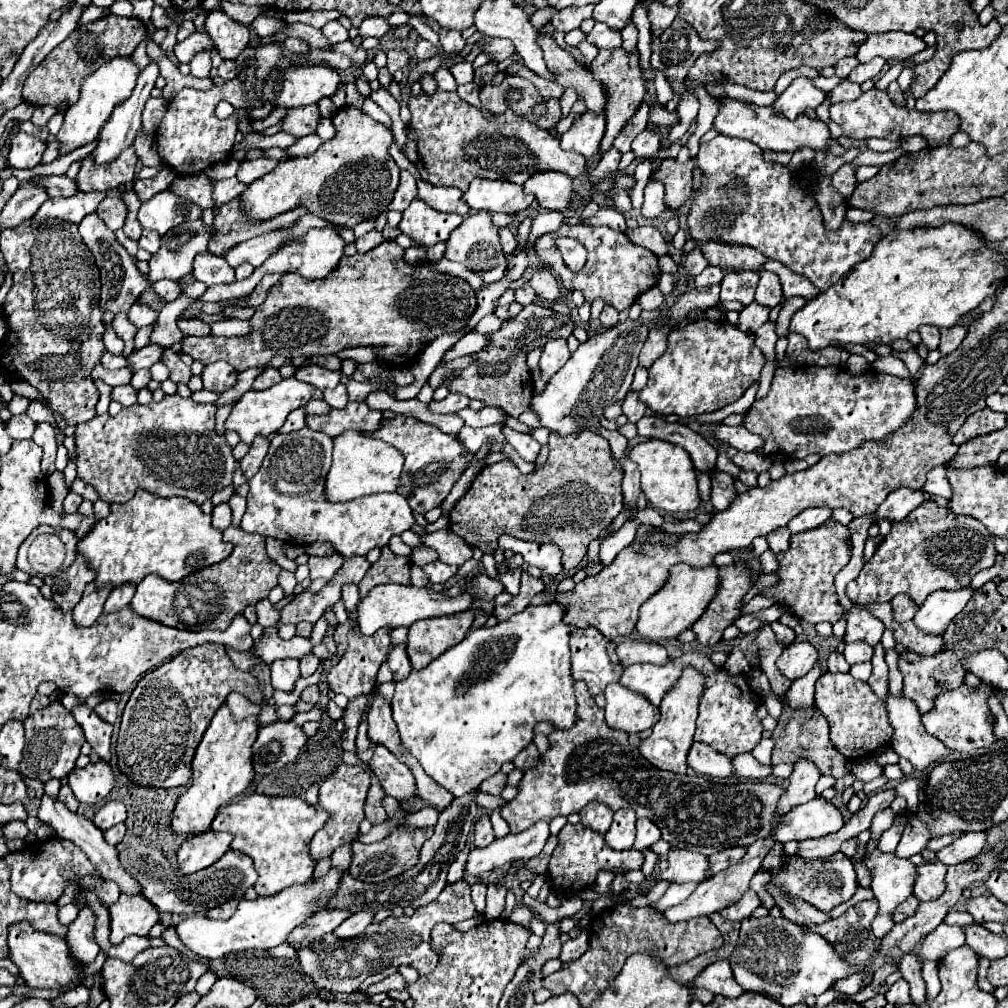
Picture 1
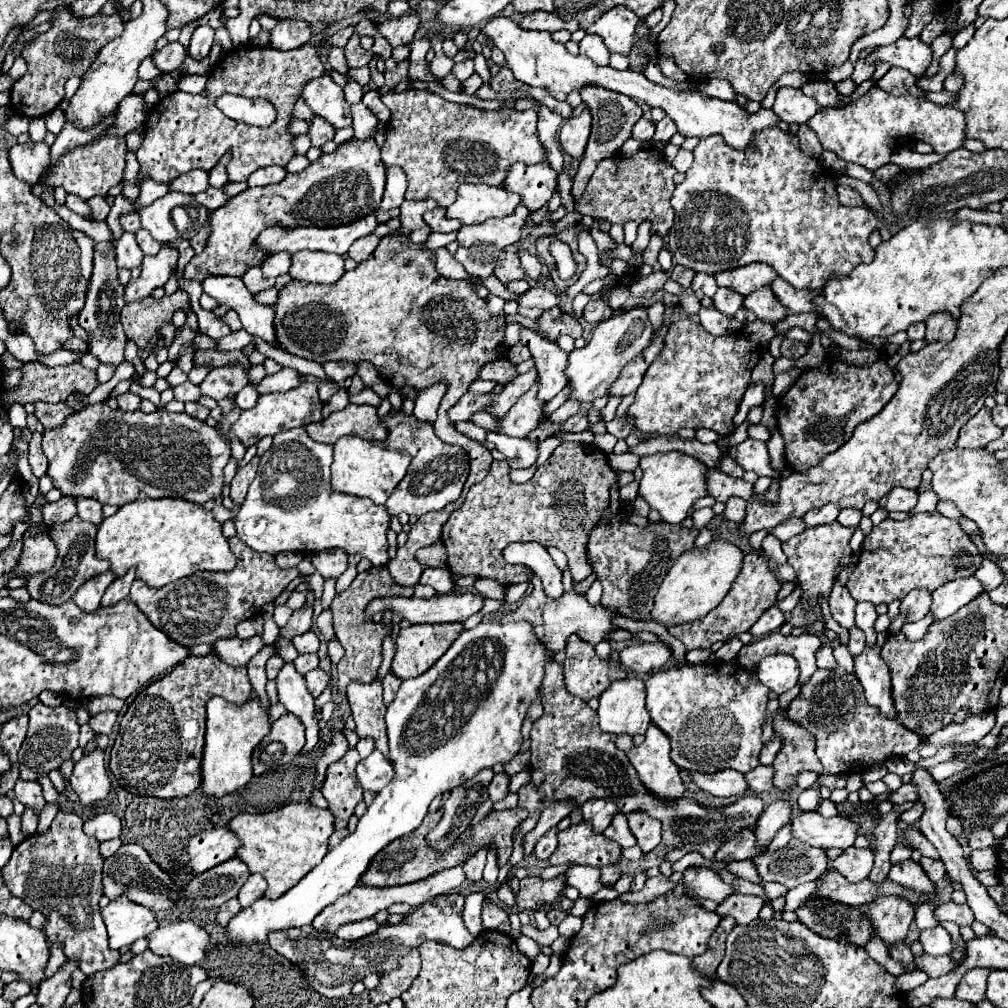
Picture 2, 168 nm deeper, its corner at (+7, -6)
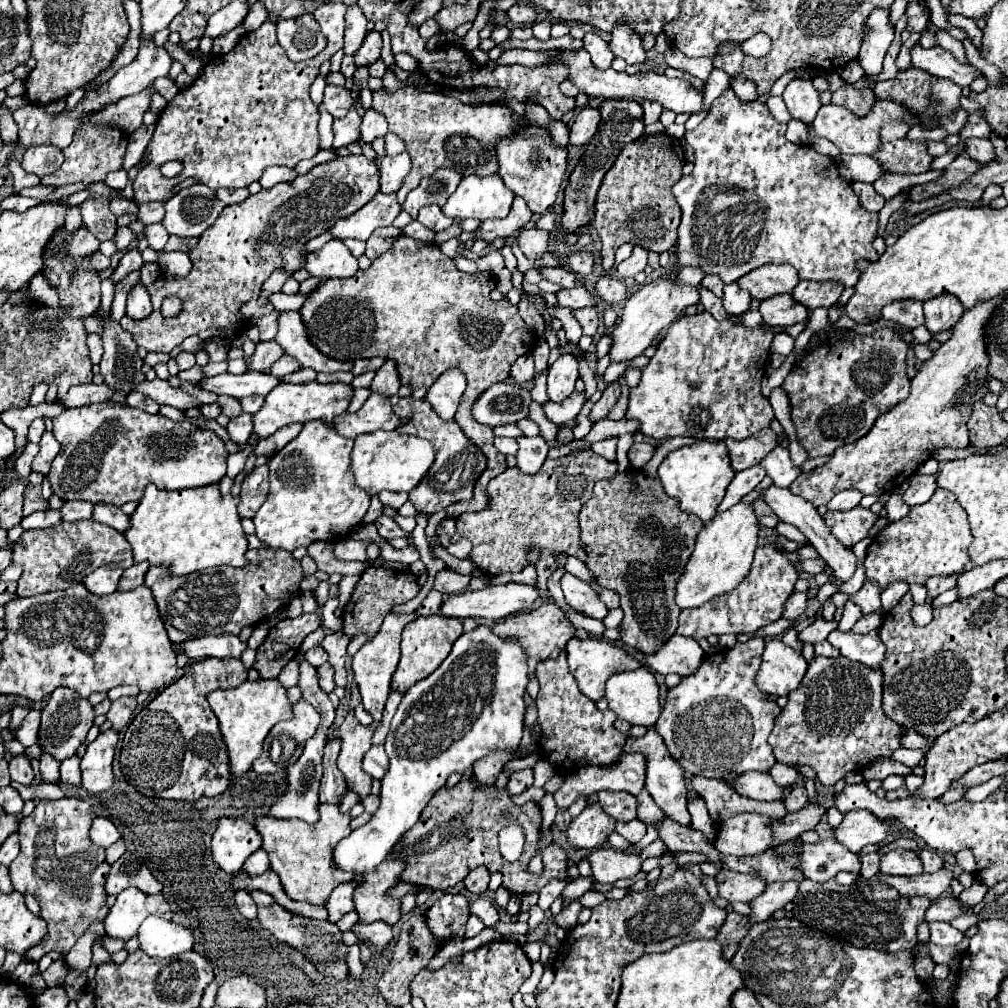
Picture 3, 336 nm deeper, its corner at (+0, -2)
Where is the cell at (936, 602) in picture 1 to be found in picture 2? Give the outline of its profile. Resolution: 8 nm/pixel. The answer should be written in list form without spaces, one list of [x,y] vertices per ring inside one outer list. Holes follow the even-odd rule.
[[[975,576],[951,580],[933,592],[931,612],[935,614],[935,620],[949,618],[951,614],[955,614],[961,606],[969,604],[981,592],[985,592],[985,586]]]

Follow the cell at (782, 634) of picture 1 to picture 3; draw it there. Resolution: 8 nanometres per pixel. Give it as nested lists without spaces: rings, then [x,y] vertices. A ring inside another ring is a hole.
[[[818,618],[814,624],[810,624],[808,628],[804,628],[802,632],[798,632],[798,642],[800,644],[818,644],[818,642],[822,642],[822,640],[826,640],[828,638],[828,634],[832,632],[832,630],[836,630],[836,622],[832,620],[832,622],[826,622],[826,620],[822,620],[822,618]]]

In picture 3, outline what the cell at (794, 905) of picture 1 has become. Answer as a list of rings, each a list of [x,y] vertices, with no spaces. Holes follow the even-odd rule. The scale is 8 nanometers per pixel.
[[[666,818],[666,824],[662,824],[660,838],[664,840],[664,844],[670,852],[696,852],[696,854],[702,854],[718,870],[724,870],[724,864],[720,862],[720,852],[714,848],[714,842],[710,842],[700,830],[694,830],[690,826],[680,826],[678,822]]]

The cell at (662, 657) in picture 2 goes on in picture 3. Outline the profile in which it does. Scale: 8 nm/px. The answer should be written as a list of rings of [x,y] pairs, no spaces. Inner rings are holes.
[[[674,634],[670,640],[666,640],[664,646],[660,646],[652,654],[644,654],[644,662],[648,668],[660,674],[680,674],[688,676],[690,672],[698,670],[698,664],[702,664],[704,652],[698,646],[694,638],[684,638]]]

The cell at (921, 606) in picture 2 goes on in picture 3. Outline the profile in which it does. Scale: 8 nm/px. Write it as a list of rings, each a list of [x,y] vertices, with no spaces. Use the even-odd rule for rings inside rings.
[[[942,576],[930,578],[930,580],[926,582],[926,588],[928,588],[928,600],[932,600],[932,598],[936,598],[938,594],[942,594],[942,592],[954,588],[954,584],[956,584],[956,576],[950,576],[950,578],[942,578]]]

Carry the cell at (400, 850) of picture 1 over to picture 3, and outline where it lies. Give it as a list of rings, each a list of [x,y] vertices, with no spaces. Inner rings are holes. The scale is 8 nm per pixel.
[[[462,778],[462,782],[458,782],[452,790],[442,788],[442,792],[438,792],[438,796],[434,796],[434,800],[430,800],[430,810],[426,810],[422,814],[422,820],[410,828],[410,832],[406,832],[406,836],[402,836],[402,840],[392,848],[390,856],[392,858],[400,858],[404,862],[404,872],[400,874],[402,882],[410,882],[410,884],[418,884],[418,886],[428,886],[432,890],[446,890],[458,882],[462,882],[466,878],[466,874],[476,868],[476,866],[486,866],[490,872],[500,870],[504,874],[504,882],[502,886],[506,886],[510,892],[514,894],[532,894],[532,892],[540,892],[552,878],[558,880],[566,880],[568,876],[568,864],[566,864],[566,852],[552,844],[544,848],[544,874],[542,876],[534,876],[528,872],[528,860],[536,854],[536,842],[540,838],[540,806],[536,802],[528,802],[524,806],[516,806],[506,790],[496,790],[494,786],[482,786],[482,784],[470,784],[470,778]],[[516,822],[524,828],[524,852],[520,856],[518,862],[506,862],[498,850],[498,832],[510,824]]]

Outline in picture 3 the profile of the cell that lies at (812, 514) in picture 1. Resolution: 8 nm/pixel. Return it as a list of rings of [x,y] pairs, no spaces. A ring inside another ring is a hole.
[[[844,490],[844,492],[838,492],[830,502],[828,502],[828,510],[830,512],[846,512],[846,510],[852,510],[858,506],[862,494],[858,490]]]

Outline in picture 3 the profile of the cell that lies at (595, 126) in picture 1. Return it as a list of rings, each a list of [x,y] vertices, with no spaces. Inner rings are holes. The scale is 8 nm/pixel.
[[[590,106],[582,108],[570,126],[570,144],[574,146],[588,144],[590,138],[596,133],[600,120],[601,115],[596,108],[590,108]]]

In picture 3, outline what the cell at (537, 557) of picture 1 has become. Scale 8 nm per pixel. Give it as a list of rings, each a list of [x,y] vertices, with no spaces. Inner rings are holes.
[[[564,574],[560,580],[560,586],[562,586],[566,602],[574,610],[598,620],[602,620],[608,614],[608,608],[600,602],[598,594],[586,582],[578,580],[574,574]]]

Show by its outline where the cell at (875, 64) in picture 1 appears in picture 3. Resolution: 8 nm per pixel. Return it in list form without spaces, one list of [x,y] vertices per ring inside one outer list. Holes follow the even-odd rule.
[[[888,10],[872,12],[872,16],[870,16],[870,20],[866,20],[866,24],[870,26],[870,34],[862,42],[858,62],[868,76],[876,76],[882,72],[884,54],[894,40],[894,28],[888,24]]]

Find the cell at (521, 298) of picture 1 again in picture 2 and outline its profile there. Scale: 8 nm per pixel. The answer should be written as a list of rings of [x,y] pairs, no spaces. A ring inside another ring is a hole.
[[[537,286],[537,288],[531,288],[527,290],[519,300],[517,300],[521,306],[537,306],[541,310],[549,310],[549,308],[555,308],[561,298],[559,298],[559,292],[555,290],[547,290],[543,286]]]

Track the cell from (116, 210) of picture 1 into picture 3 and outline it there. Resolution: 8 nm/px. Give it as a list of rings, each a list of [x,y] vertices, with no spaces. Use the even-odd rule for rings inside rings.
[[[146,202],[146,204],[140,204],[138,206],[138,222],[142,226],[156,224],[156,222],[162,220],[162,216],[164,216],[162,202]]]

